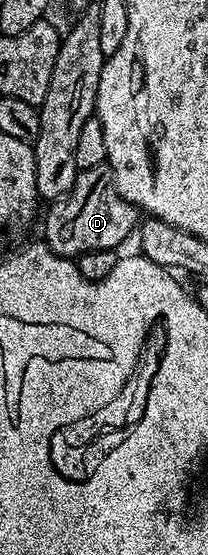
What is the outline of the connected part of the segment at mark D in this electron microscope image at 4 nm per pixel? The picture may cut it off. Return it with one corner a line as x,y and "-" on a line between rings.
104,165
80,171
75,178
73,189
62,199
54,200
47,211
47,220
43,223
43,235
53,253
65,259
74,260
86,251
122,248
127,238
141,222
141,212
129,201
125,201
121,193
117,193
110,167

